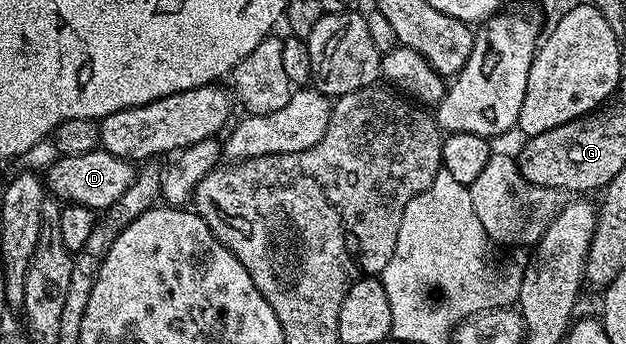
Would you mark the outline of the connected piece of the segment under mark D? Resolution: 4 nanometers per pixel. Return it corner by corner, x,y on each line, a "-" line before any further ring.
104,150
75,154
74,156
58,155
54,164
44,173
43,180
48,191
58,201
87,206
94,210
107,210
133,185
135,168
130,161
115,158
115,154

